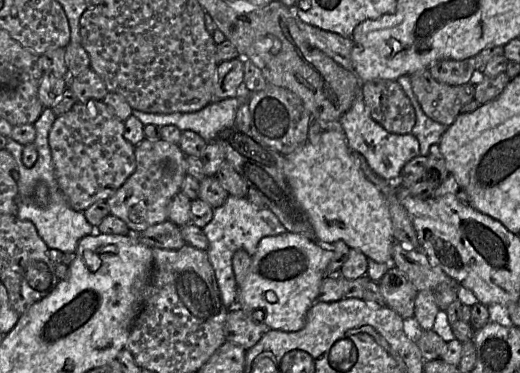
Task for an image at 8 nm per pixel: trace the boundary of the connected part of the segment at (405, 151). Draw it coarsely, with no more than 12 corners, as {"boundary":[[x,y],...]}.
{"boundary":[[362,93],[339,119],[354,154],[389,182],[420,156],[412,134],[375,122]]}

